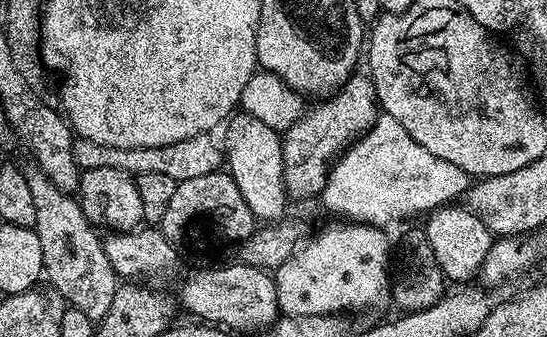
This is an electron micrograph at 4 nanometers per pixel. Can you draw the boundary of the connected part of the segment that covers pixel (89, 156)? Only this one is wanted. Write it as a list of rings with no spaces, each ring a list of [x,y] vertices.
[[[198,134],[177,144],[165,144],[161,148],[109,148],[95,144],[93,140],[79,138],[74,143],[76,164],[80,171],[93,168],[121,168],[121,172],[138,176],[145,172],[161,172],[161,176],[173,176],[175,183],[194,180],[197,176],[209,176],[224,165],[224,147],[214,142],[211,134]]]

